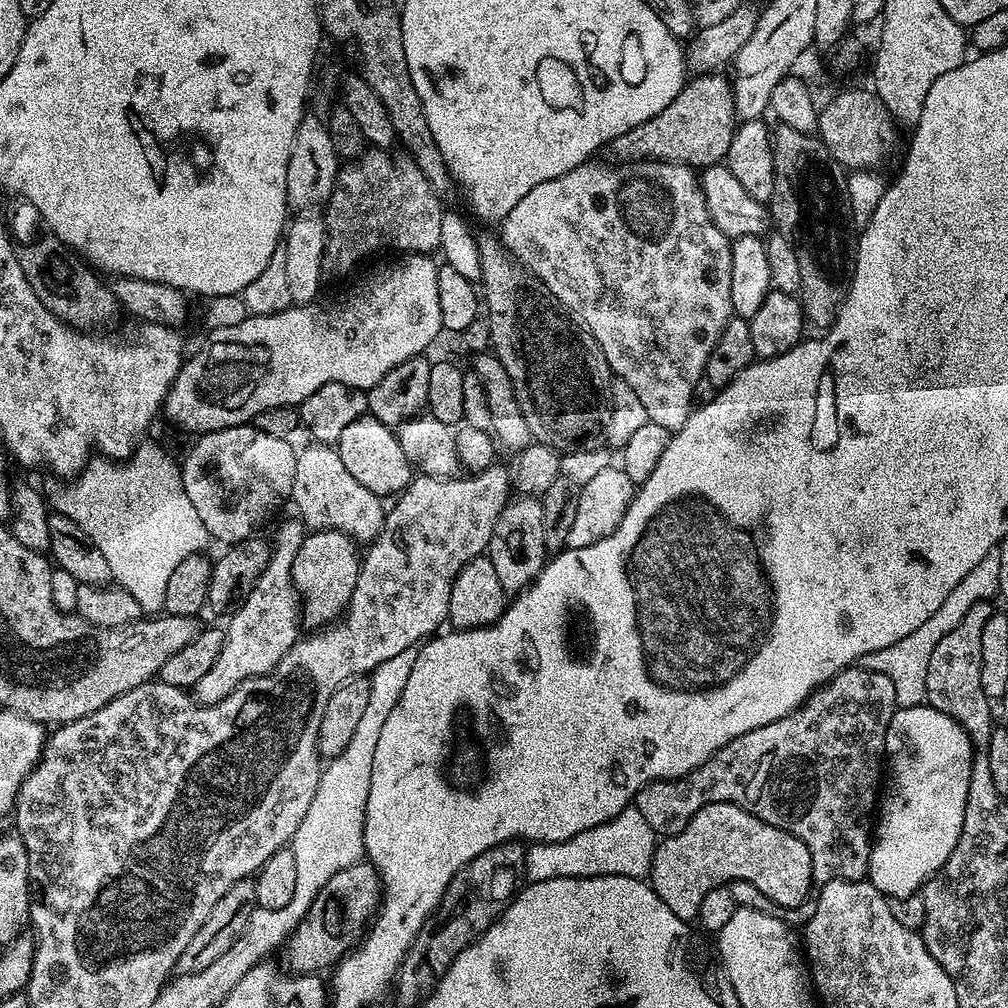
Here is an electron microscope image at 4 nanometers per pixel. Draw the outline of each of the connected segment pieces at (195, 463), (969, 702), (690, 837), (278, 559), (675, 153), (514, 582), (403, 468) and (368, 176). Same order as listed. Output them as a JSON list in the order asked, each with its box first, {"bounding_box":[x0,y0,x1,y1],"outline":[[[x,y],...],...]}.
[{"bounding_box":[182,423,297,546],"outline":[[[251,423],[239,424],[233,428],[223,428],[217,432],[206,432],[182,460],[184,489],[194,502],[194,510],[198,510],[198,518],[206,526],[209,537],[213,541],[221,540],[224,546],[238,544],[253,535],[252,532],[283,500],[287,501],[294,486],[294,470],[296,469],[297,449],[282,438],[274,438],[270,434],[262,434]]]},{"bounding_box":[926,602,994,750],"outline":[[[988,602],[970,606],[966,618],[962,618],[962,622],[958,622],[958,626],[954,626],[954,630],[950,630],[950,634],[946,634],[938,646],[934,646],[934,654],[930,654],[930,667],[926,670],[928,707],[953,716],[964,727],[976,750],[987,749],[994,727],[994,704],[986,690],[982,690],[982,630],[994,615],[992,606]]]},{"bounding_box":[650,804,814,922],"outline":[[[707,804],[686,822],[680,832],[665,835],[656,845],[656,853],[652,859],[650,883],[652,889],[678,914],[678,918],[692,922],[696,920],[698,906],[702,906],[702,898],[710,894],[710,890],[723,888],[733,882],[743,882],[750,886],[758,886],[766,898],[770,898],[783,908],[797,908],[803,900],[809,899],[814,888],[812,879],[812,859],[810,850],[794,834],[785,828],[775,828],[750,814],[745,808],[736,804]]]},{"bounding_box":[194,518,305,704],"outline":[[[296,518],[284,520],[277,526],[276,541],[273,539],[270,544],[272,553],[268,559],[268,565],[256,580],[256,585],[248,591],[248,596],[240,601],[239,608],[231,613],[232,621],[226,624],[222,654],[218,658],[218,662],[214,662],[214,666],[210,666],[210,671],[195,686],[194,699],[196,703],[217,704],[222,702],[222,698],[229,696],[242,682],[252,680],[255,676],[265,676],[267,672],[271,672],[278,666],[280,659],[288,653],[288,649],[296,643],[298,639],[296,624],[298,628],[298,621],[302,616],[302,604],[297,597],[296,588],[292,585],[292,567],[305,535],[305,525]]]},{"bounding_box":[610,74,737,170],"outline":[[[696,74],[685,83],[666,110],[612,140],[610,150],[624,162],[668,160],[672,164],[687,164],[693,170],[703,170],[727,157],[737,127],[729,77],[727,80],[724,74]]]},{"bounding_box":[488,496,546,594],"outline":[[[520,496],[509,499],[494,526],[494,534],[488,543],[488,560],[494,562],[498,582],[506,594],[519,594],[539,578],[546,563],[544,547],[544,506],[537,497]]]},{"bounding_box":[336,414,413,498],"outline":[[[370,414],[360,416],[342,430],[336,449],[346,470],[349,470],[362,486],[382,498],[387,497],[386,494],[394,496],[402,492],[413,479],[413,467],[402,450],[397,433]]]},{"bounding_box":[322,154,446,277],"outline":[[[372,154],[376,156],[365,155],[363,158],[355,159],[353,162],[348,162],[348,164],[339,169],[336,174],[336,186],[337,189],[332,193],[332,197],[328,199],[326,205],[326,211],[328,213],[323,213],[322,219],[324,221],[324,229],[328,232],[328,241],[324,247],[324,271],[329,277],[331,276],[348,276],[356,267],[359,266],[363,260],[368,260],[371,256],[376,256],[379,252],[388,252],[393,248],[396,254],[432,254],[435,253],[435,248],[439,249],[441,247],[440,239],[442,238],[442,226],[444,225],[446,219],[446,213],[440,209],[441,197],[438,193],[433,190],[432,183],[426,178],[426,174],[422,174],[422,170],[411,158],[403,158],[395,164],[394,161],[388,157],[388,154]]]}]

